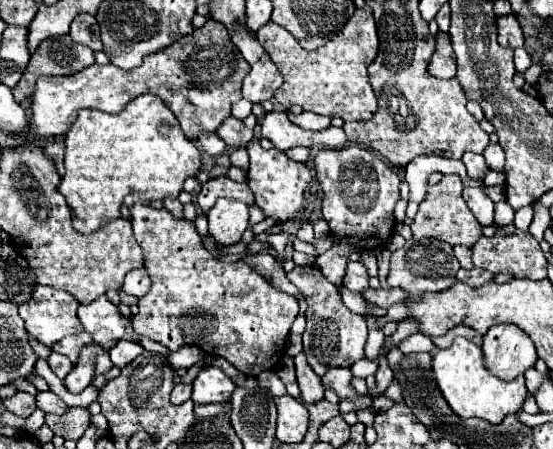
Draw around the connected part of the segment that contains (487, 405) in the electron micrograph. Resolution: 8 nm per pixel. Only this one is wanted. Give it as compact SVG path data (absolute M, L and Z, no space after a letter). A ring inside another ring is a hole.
M456 337L452 347L438 349L438 353L432 357L432 371L436 385L440 393L444 395L446 403L452 407L452 411L464 419L468 417L480 417L490 423L500 423L506 415L512 415L522 409L522 403L528 395L524 377L502 381L496 379L486 367L482 359L482 349L474 343L470 343L464 337Z

